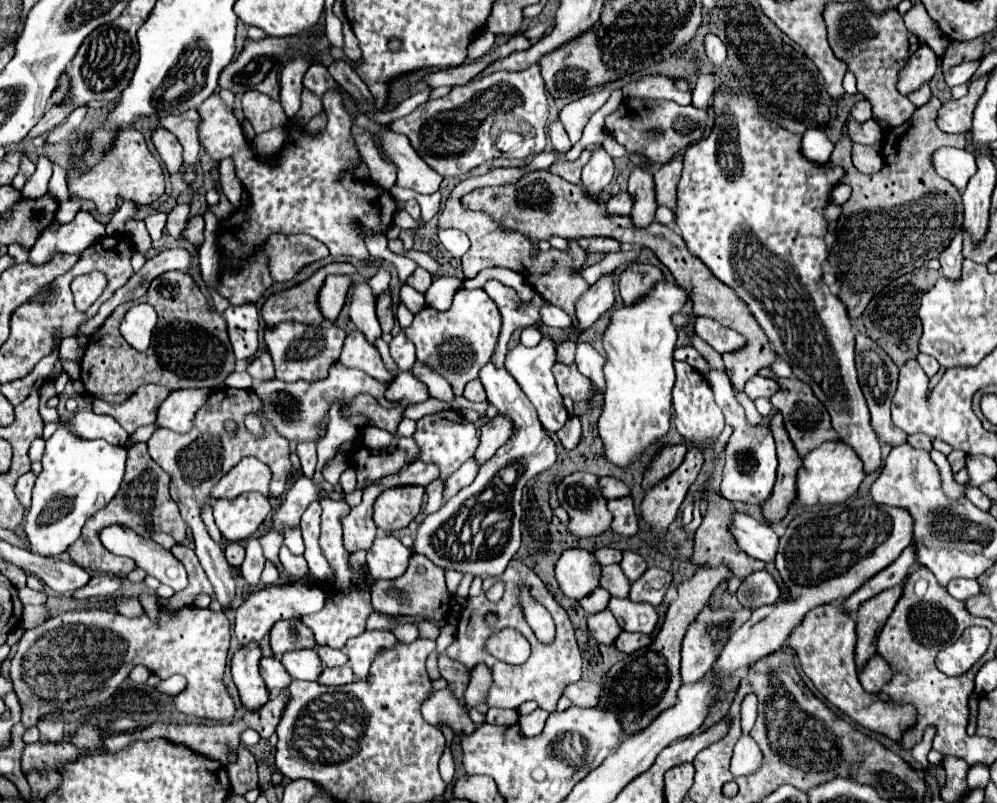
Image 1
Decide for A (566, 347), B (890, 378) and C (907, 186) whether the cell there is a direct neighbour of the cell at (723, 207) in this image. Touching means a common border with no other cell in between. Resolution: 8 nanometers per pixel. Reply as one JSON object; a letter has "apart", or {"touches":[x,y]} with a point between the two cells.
{"A":"apart","B":{"touches":[862,392]},"C":{"touches":[845,307]}}

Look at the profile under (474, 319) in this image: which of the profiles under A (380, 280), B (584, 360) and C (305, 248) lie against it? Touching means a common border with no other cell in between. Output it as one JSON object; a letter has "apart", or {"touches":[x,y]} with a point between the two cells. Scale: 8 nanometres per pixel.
{"A":"apart","B":"apart","C":"apart"}

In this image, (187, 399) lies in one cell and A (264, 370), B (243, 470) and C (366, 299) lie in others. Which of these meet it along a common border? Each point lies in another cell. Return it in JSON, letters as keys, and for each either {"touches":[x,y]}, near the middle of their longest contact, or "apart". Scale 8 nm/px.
{"A":"apart","B":"apart","C":"apart"}

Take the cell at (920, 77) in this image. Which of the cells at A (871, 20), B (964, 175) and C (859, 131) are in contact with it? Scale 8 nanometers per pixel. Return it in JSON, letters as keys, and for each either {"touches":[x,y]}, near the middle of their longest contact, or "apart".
{"A":{"touches":[898,78]},"B":"apart","C":"apart"}

